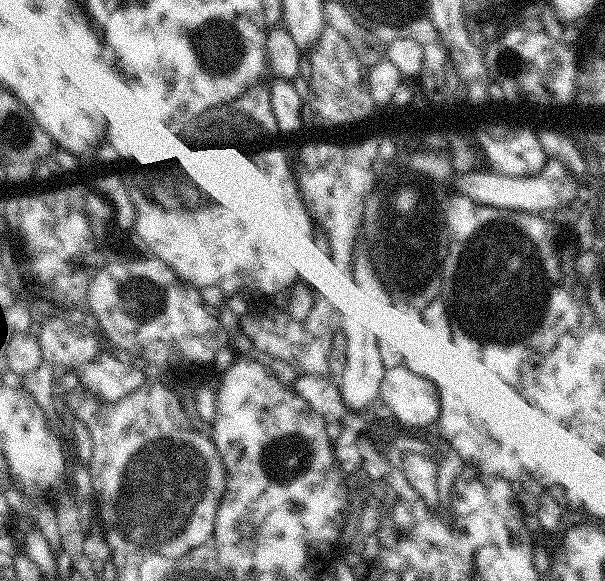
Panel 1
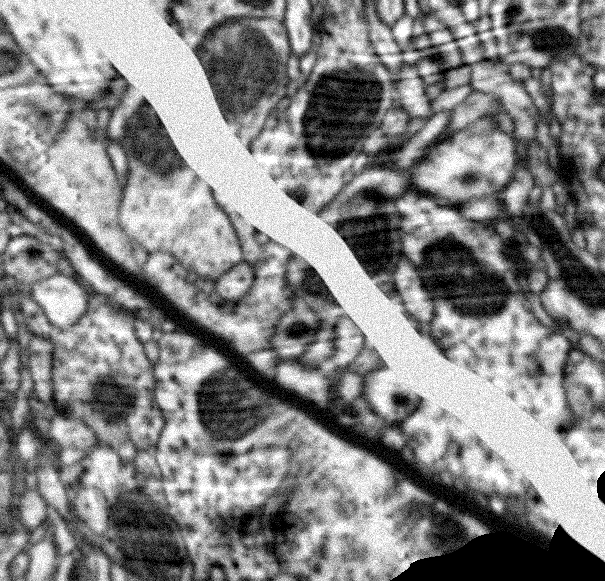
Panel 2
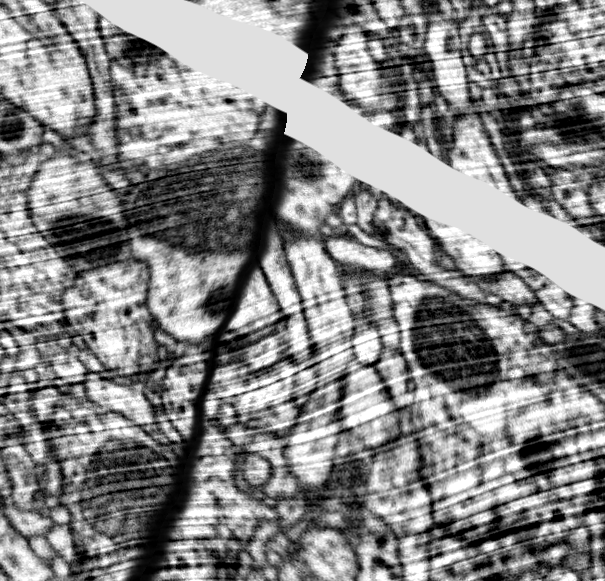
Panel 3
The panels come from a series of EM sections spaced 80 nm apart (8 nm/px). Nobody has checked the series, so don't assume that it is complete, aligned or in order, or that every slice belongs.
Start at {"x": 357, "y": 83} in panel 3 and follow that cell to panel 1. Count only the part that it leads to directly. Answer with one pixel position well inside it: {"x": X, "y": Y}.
{"x": 384, "y": 77}

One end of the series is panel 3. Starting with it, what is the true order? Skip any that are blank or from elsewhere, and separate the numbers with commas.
3, 1, 2

